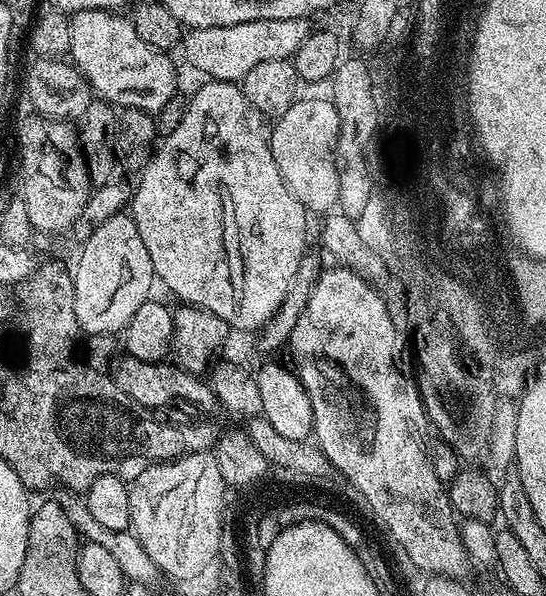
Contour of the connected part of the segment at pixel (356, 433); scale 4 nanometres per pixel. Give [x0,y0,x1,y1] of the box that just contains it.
[286,265,470,580]

